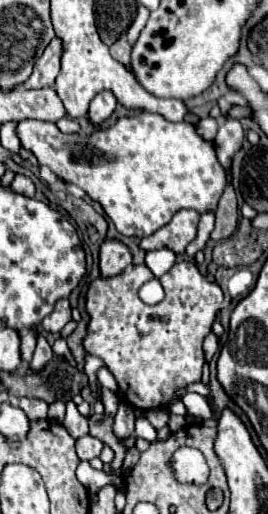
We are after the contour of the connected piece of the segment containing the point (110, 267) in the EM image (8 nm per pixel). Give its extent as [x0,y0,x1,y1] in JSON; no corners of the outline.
[99,239,133,277]

